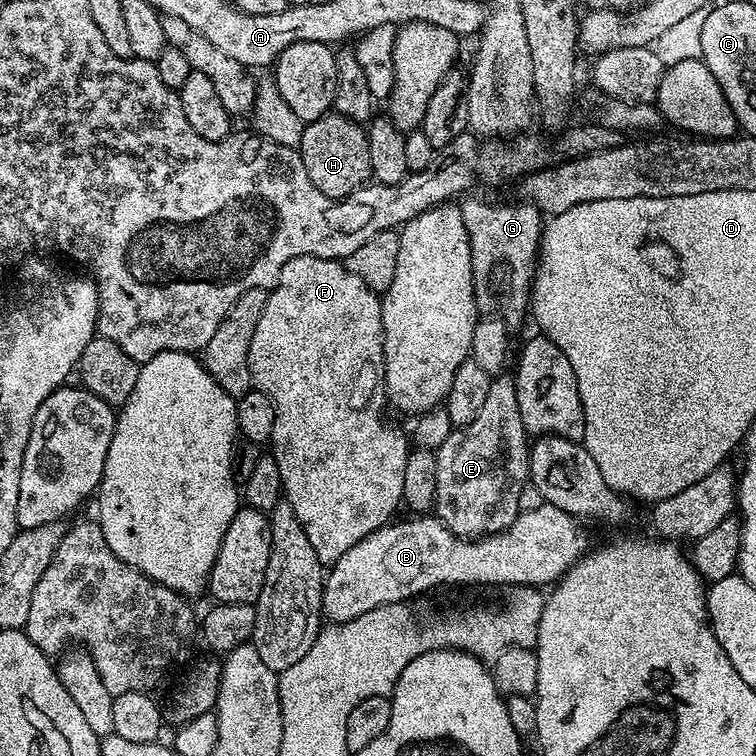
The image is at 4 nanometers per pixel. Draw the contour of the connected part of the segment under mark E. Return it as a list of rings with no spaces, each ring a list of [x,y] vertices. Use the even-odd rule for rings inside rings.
[[[497,375],[490,382],[490,390],[486,394],[486,399],[482,405],[482,410],[478,413],[478,418],[474,418],[474,422],[457,427],[446,438],[446,442],[442,442],[440,448],[435,449],[436,461],[438,462],[438,494],[436,495],[436,506],[434,515],[436,519],[442,521],[446,527],[453,532],[455,536],[463,536],[465,538],[479,538],[481,536],[493,536],[496,532],[506,530],[515,522],[521,510],[518,506],[518,496],[522,493],[524,484],[529,483],[528,475],[528,453],[530,451],[530,437],[522,426],[522,414],[518,410],[518,394],[516,393],[516,381],[511,375]]]

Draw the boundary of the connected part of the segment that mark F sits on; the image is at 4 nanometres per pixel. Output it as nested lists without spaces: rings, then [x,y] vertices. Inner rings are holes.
[[[303,256],[294,258],[282,266],[282,274],[278,282],[268,293],[266,310],[262,310],[262,318],[258,318],[258,326],[254,330],[254,338],[250,338],[250,370],[253,385],[274,402],[274,434],[270,441],[270,455],[278,462],[278,474],[282,474],[284,496],[290,506],[294,506],[294,514],[298,514],[298,522],[304,524],[306,538],[310,538],[310,546],[314,546],[314,554],[318,554],[320,563],[325,566],[335,564],[350,546],[362,542],[371,532],[377,532],[393,519],[392,516],[402,504],[402,481],[406,471],[406,458],[410,451],[410,440],[400,428],[384,421],[386,409],[386,393],[384,390],[384,327],[382,326],[382,300],[373,292],[358,274],[349,270],[347,263],[330,258],[314,258]]]

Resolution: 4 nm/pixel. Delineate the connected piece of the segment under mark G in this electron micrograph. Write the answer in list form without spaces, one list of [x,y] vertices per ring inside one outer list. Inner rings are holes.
[[[468,200],[459,205],[470,238],[477,309],[484,314],[499,316],[512,330],[516,330],[530,308],[542,235],[542,213],[533,204],[519,203],[491,204],[488,200]]]

